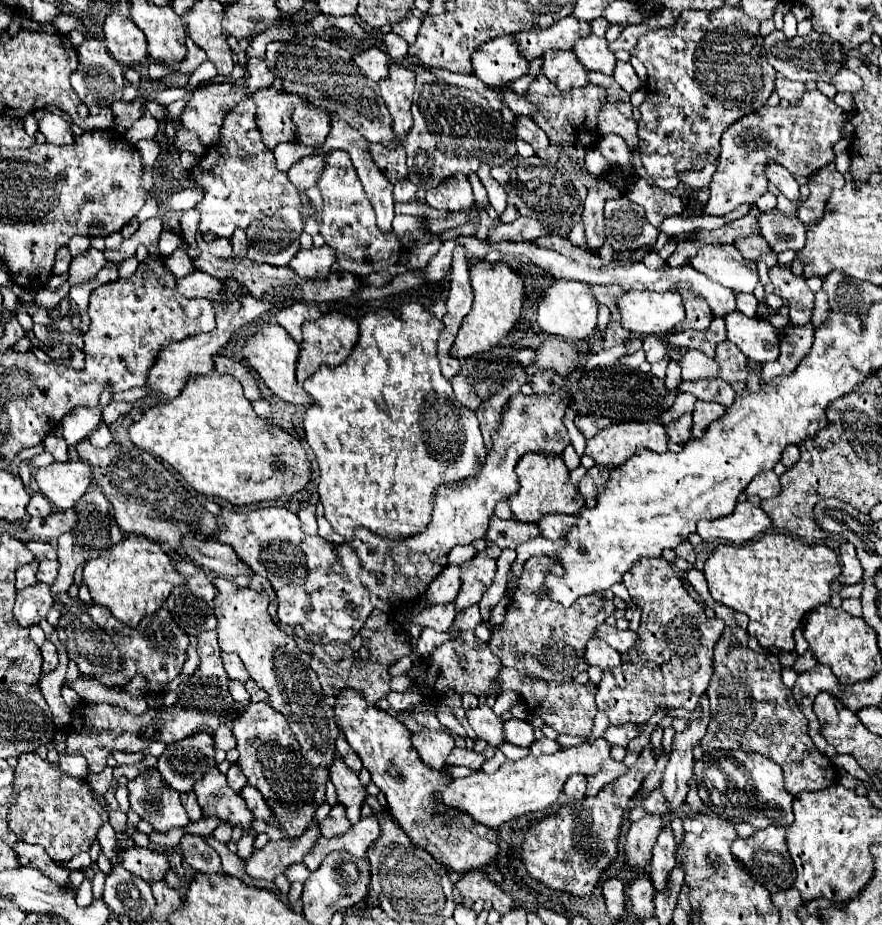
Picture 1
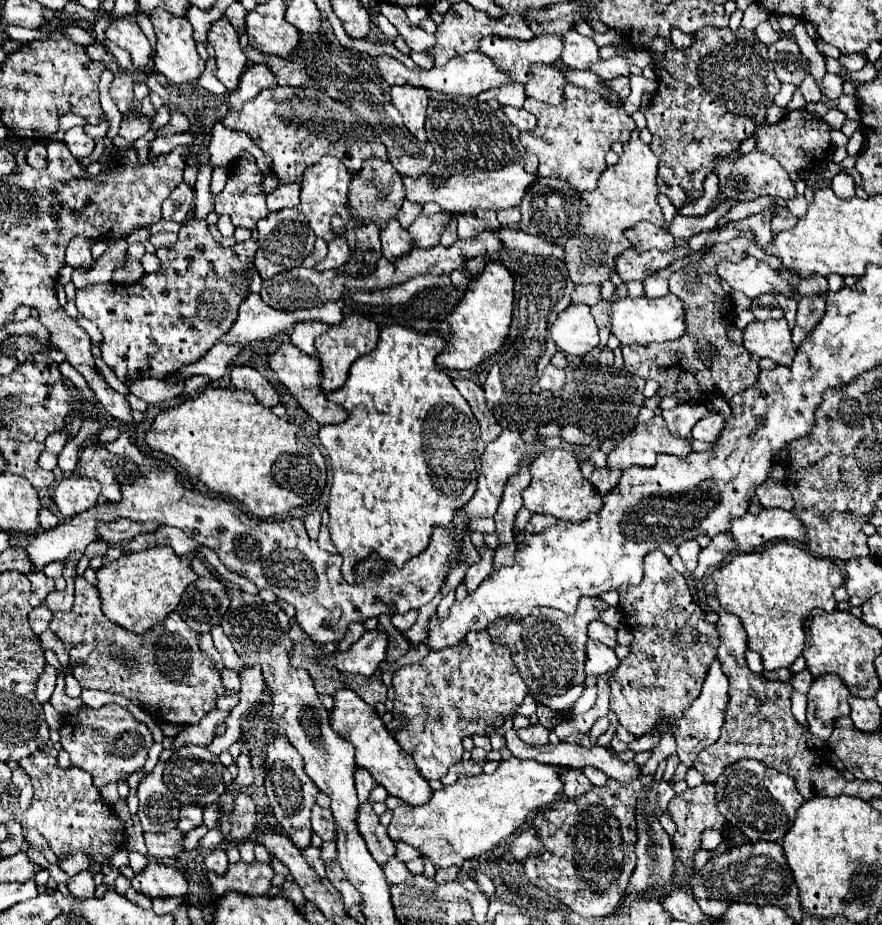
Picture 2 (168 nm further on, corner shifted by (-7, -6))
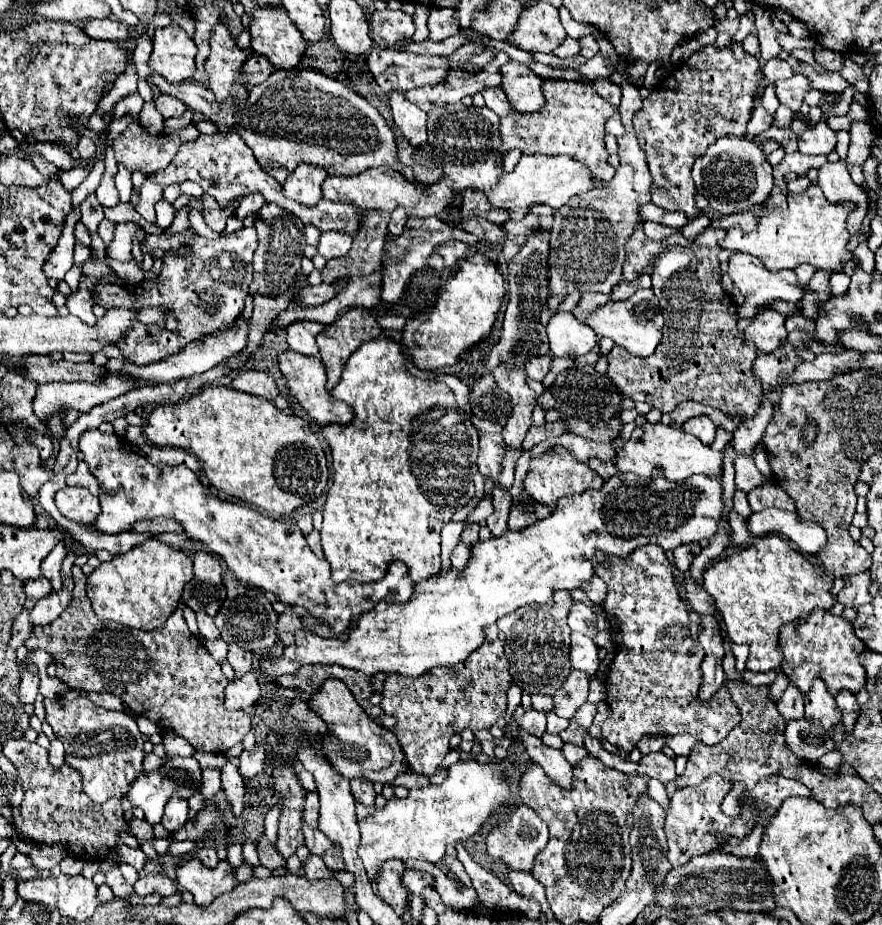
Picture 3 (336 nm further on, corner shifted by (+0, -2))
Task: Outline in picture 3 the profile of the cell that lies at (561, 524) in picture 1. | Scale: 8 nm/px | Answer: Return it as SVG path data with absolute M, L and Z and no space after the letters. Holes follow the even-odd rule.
M525 491L511 501L511 513L509 513L509 529L511 531L521 531L525 527L529 527L535 521L545 519L547 515L551 515L549 507L543 507L541 503L523 503L521 505L521 497L529 497Z

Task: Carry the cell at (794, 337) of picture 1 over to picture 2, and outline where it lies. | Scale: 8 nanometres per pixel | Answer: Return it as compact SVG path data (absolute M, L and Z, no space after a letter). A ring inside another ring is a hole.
M800 297L798 301L798 317L796 327L792 329L792 341L796 347L806 341L806 335L820 323L824 315L824 299L822 297Z

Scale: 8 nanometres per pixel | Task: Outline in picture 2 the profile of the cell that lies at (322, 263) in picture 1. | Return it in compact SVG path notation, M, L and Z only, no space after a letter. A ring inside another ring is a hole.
M338 237L338 239L334 239L328 245L332 245L332 247L330 247L326 259L314 267L316 271L338 269L338 267L342 267L342 263L348 263L348 259L350 259L350 247L348 247L348 243L346 243L344 237Z

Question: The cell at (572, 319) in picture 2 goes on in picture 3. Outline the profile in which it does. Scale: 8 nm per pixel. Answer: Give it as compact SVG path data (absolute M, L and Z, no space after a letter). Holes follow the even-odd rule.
M557 313L547 323L549 347L555 357L579 357L589 353L597 345L595 331L577 321L573 313Z

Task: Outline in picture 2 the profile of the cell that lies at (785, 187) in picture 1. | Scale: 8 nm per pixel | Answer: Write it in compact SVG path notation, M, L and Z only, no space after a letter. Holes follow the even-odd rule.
M756 149L748 155L744 155L744 157L740 157L738 161L732 159L732 157L720 159L716 173L720 177L720 185L718 185L720 193L726 195L726 197L734 197L738 201L754 199L754 197L760 197L760 195L782 197L782 199L794 199L796 197L796 189L794 189L794 183L790 181L788 171L774 157L760 153Z

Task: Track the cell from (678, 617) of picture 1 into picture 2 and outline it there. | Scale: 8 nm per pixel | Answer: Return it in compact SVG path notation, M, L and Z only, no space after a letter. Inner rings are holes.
M660 551L646 555L642 583L636 587L622 585L618 593L626 625L634 631L634 641L630 655L622 659L622 665L614 677L610 677L610 711L628 733L640 737L652 731L660 723L660 717L680 717L700 695L706 669L716 659L720 641L716 625L706 623L704 611L692 601L686 579ZM644 635L650 635L652 643L648 641L644 645Z

